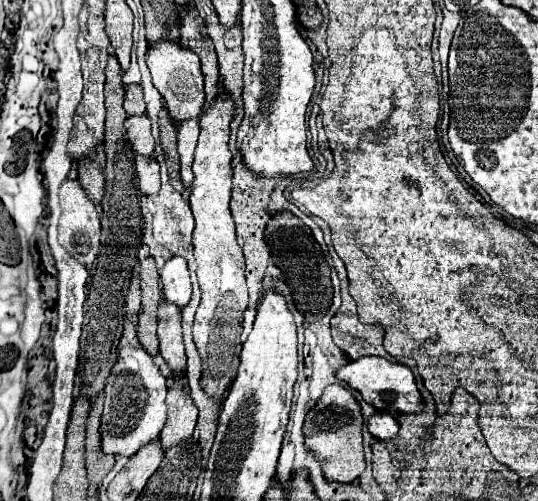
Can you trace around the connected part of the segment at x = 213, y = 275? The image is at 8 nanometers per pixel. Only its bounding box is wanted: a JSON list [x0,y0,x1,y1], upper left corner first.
[190,83,248,403]

